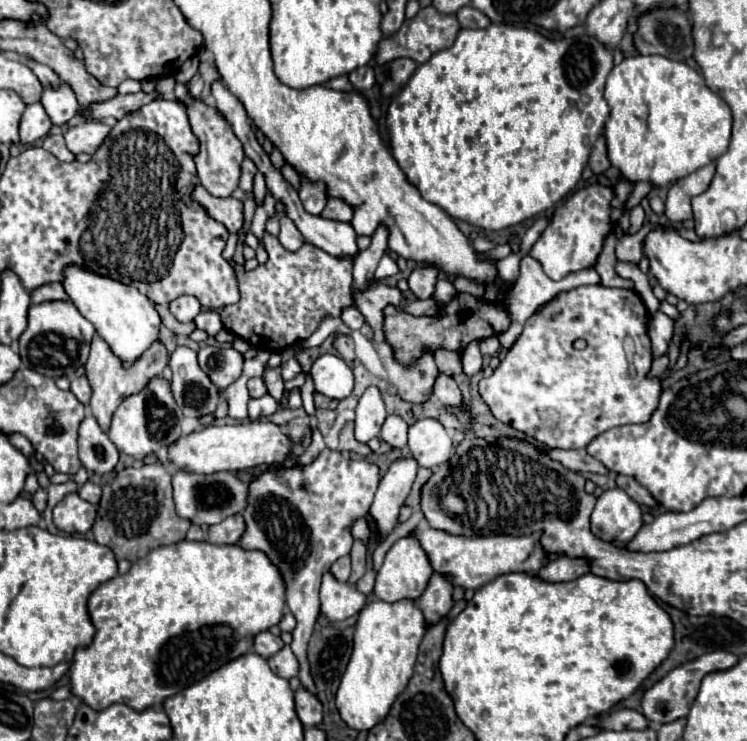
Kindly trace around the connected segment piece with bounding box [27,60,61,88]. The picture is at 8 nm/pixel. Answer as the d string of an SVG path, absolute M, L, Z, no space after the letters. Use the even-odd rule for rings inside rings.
M29 60L27 66L35 72L35 76L39 78L39 82L43 84L43 88L47 88L47 84L59 84L59 80L61 80L51 68L47 68L47 66L43 66L43 64L35 62L35 60Z

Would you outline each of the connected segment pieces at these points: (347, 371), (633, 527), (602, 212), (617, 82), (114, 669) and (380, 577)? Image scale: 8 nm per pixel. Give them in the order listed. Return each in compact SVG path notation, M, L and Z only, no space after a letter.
M323 354L311 368L315 390L327 398L343 400L353 392L353 372L343 358L335 354Z
M621 488L605 490L595 504L591 514L591 532L605 540L623 546L627 544L643 526L641 506L631 500Z
M589 184L571 194L561 206L555 208L549 226L531 248L531 256L543 264L543 270L551 280L561 280L571 272L593 268L597 264L603 250L603 240L613 232L611 200L611 188L601 184Z
M629 56L609 72L605 100L611 108L611 116L605 124L607 154L611 164L633 184L647 180L653 186L667 186L717 160L729 146L731 110L727 102L707 88L697 70L683 62L675 62L665 56Z
M181 540L179 544L171 544L171 546L159 546L155 550L151 550L145 558L133 562L131 570L123 576L115 576L107 582L103 582L91 596L89 596L89 616L91 622L95 626L95 638L89 646L81 646L75 650L73 662L69 664L69 678L71 678L71 694L75 698L79 698L83 704L91 706L93 710L101 712L103 708L111 706L111 704L125 704L137 712L159 706L165 698L181 692L183 688L199 682L203 676L211 674L213 670L217 670L219 666L235 660L237 656L249 652L253 648L253 636L269 630L271 626L275 626L281 616L283 616L283 608L285 608L285 588L283 588L283 580L279 570L269 562L269 558L259 552L259 550L241 550L239 546L215 546L209 542L187 542Z
M413 534L403 536L385 554L385 562L383 562L381 570L377 572L375 596L379 600L385 600L385 602L397 602L401 598L413 598L413 600L417 600L421 596L421 592L425 590L431 574L433 574L431 562L429 562L427 554L423 552L419 540Z

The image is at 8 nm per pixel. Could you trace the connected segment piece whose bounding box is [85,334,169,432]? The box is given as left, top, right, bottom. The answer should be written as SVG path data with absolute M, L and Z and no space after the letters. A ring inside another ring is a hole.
M95 334L93 340L91 340L91 354L89 354L89 360L85 362L85 376L93 388L93 398L91 398L91 412L93 416L97 418L99 426L107 432L109 430L109 422L111 422L111 416L115 412L115 408L129 396L129 394L135 394L135 392L141 392L147 382L155 376L159 376L163 372L163 368L167 366L167 360L169 360L169 354L163 346L161 340L155 340L155 344L151 344L151 348L147 348L147 352L143 352L143 356L139 356L139 360L135 360L135 364L131 368L123 368L123 362L111 352L109 344L99 336Z

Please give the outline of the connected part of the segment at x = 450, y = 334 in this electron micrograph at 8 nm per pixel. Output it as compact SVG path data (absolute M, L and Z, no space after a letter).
M457 294L445 308L439 310L437 318L429 318L429 316L413 318L411 314L395 310L393 306L385 308L385 336L389 344L395 348L395 356L405 364L411 364L415 358L419 358L425 348L433 352L435 348L443 346L461 352L469 342L499 334L507 330L507 326L509 326L509 314L505 308L491 306L469 294Z

